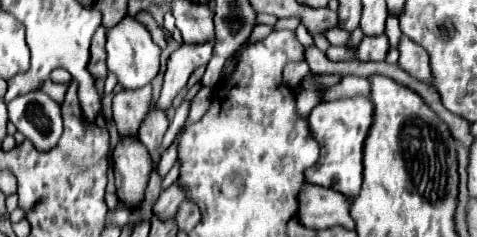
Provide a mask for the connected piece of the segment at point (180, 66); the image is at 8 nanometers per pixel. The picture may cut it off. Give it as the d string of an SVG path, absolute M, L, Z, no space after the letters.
M208 40L204 44L182 44L178 50L174 50L168 58L168 68L164 74L164 86L158 100L158 108L166 110L172 100L178 96L178 92L186 86L190 74L198 66L206 66L212 58L214 40Z

